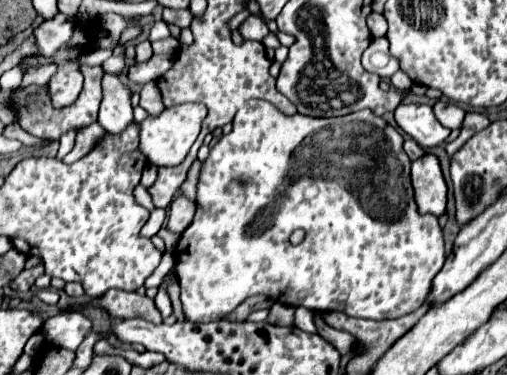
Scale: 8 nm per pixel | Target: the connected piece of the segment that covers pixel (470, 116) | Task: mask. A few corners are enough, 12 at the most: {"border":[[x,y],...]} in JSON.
{"border":[[466,113],[462,133],[446,143],[452,157],[474,133],[490,125],[482,113]]}

